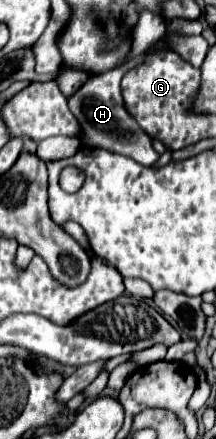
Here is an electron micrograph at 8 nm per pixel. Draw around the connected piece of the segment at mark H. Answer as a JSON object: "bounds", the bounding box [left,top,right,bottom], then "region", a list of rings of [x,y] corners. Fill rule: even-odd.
{"bounds":[68,55,158,167],"region":[[[144,55],[132,59],[130,63],[126,63],[122,67],[116,67],[114,71],[92,75],[86,81],[86,85],[76,95],[72,95],[68,99],[68,105],[70,105],[70,111],[74,113],[74,117],[80,123],[80,129],[82,129],[80,131],[80,141],[84,145],[106,149],[106,151],[130,157],[130,159],[134,159],[140,165],[150,167],[158,159],[158,153],[152,147],[152,137],[126,111],[126,105],[124,105],[124,99],[122,99],[122,91],[120,91],[120,79],[122,79],[122,75],[128,69],[132,69],[134,65],[142,63],[142,59],[144,59]]]}

